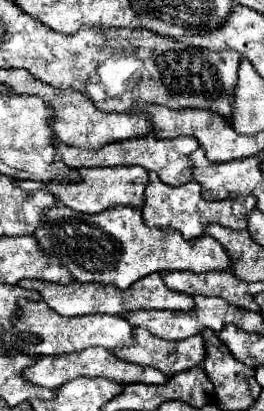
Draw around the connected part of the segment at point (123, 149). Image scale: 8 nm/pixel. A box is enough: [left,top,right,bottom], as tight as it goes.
[56,137,198,185]

